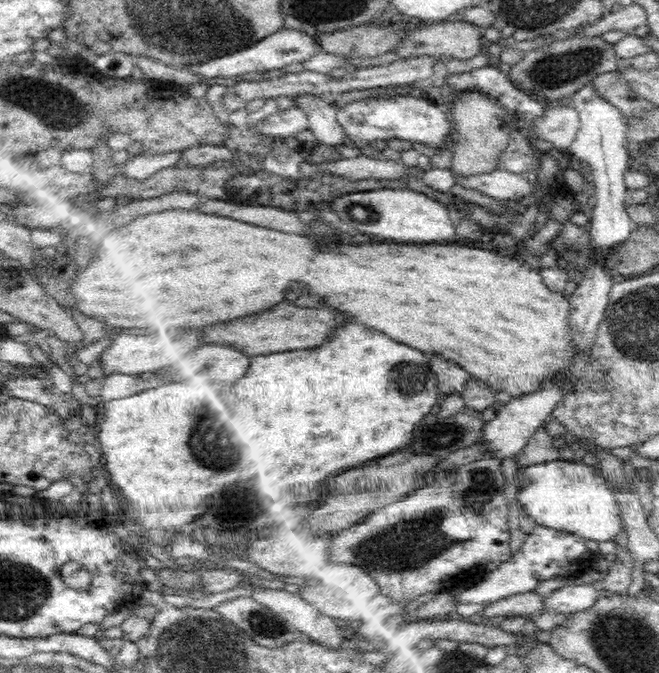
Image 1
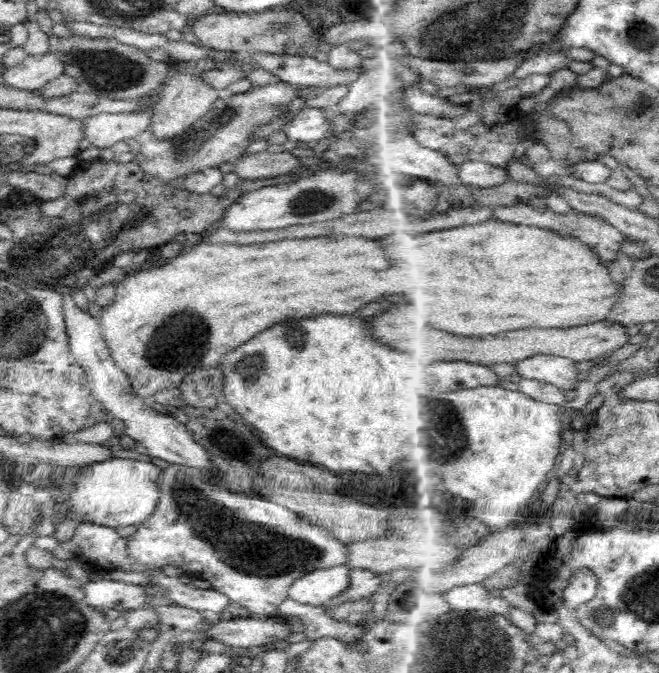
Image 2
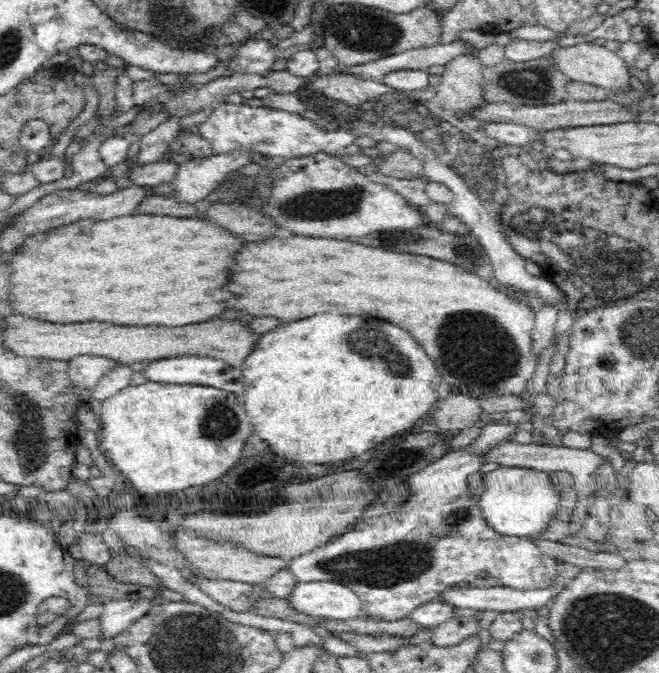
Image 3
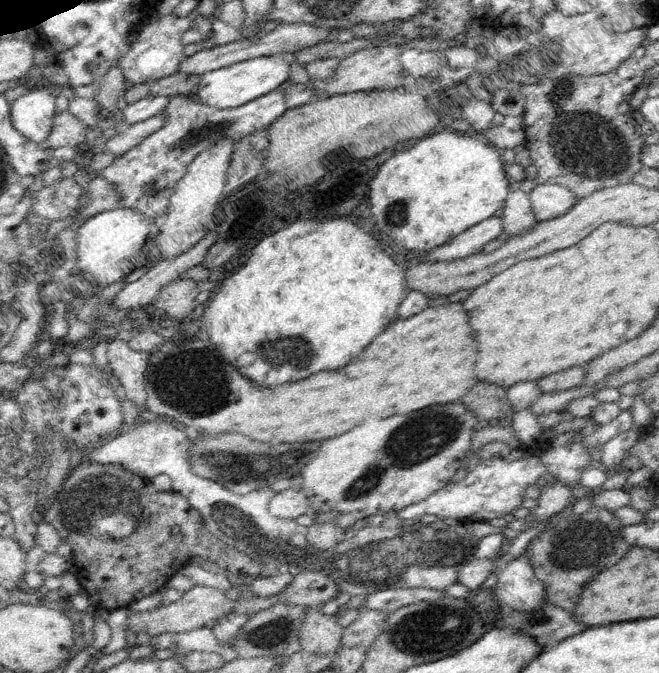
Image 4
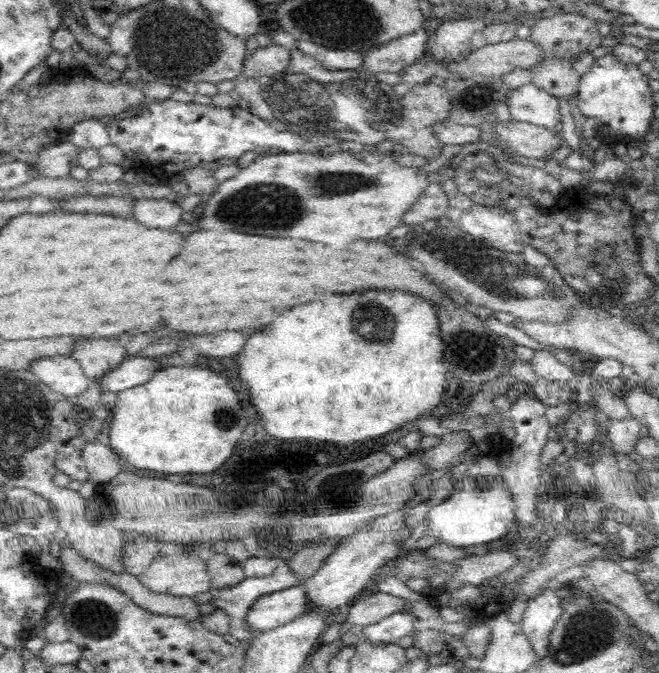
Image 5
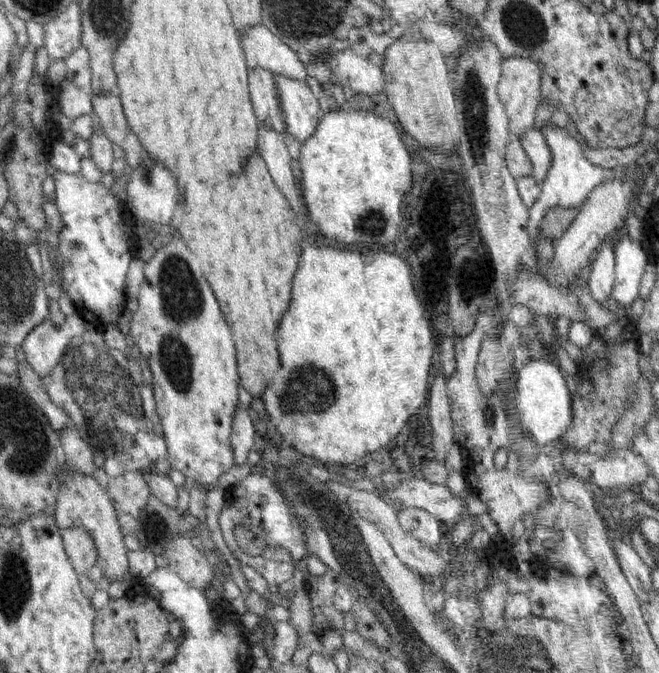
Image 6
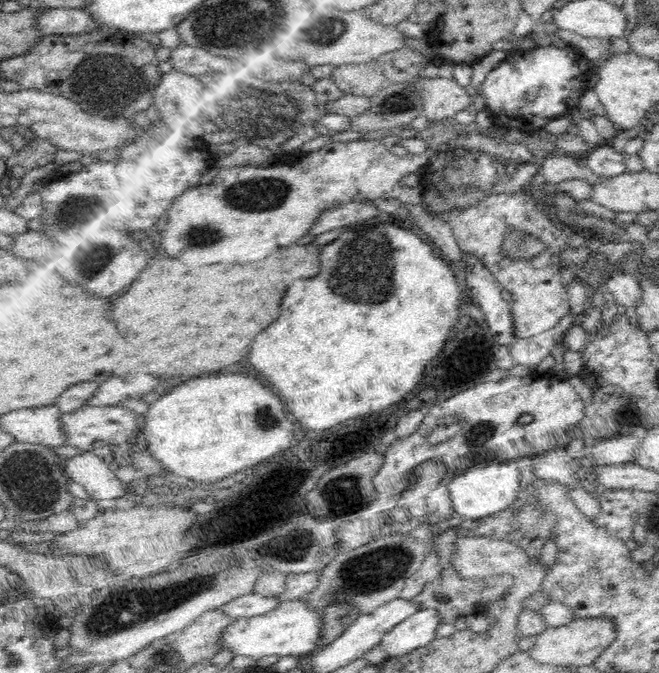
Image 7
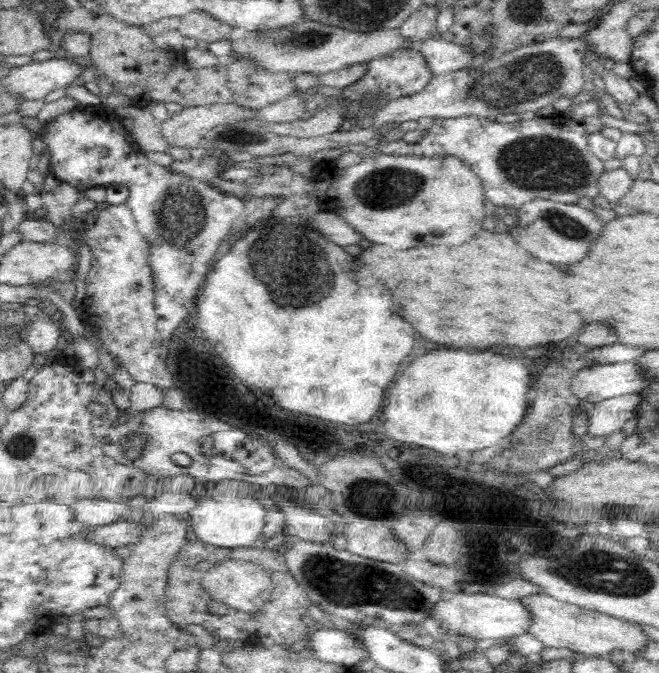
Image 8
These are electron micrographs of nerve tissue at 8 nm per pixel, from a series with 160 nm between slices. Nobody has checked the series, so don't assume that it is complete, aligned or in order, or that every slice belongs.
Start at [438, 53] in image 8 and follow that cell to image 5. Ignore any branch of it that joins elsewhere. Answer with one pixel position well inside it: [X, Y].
[267, 61]

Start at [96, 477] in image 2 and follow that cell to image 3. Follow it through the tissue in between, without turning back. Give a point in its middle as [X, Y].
[517, 502]

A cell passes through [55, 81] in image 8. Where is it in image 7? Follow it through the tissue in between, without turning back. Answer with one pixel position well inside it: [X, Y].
[593, 18]

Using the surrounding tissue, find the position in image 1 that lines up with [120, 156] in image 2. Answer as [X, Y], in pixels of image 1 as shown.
[534, 159]

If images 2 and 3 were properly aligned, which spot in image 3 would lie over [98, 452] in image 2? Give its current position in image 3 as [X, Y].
[560, 459]

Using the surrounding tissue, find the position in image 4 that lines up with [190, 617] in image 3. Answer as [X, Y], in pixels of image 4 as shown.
[348, 24]

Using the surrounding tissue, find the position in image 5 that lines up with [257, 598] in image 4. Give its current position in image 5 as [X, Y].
[498, 124]

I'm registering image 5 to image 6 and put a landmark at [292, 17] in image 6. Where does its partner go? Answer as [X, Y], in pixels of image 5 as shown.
[14, 401]

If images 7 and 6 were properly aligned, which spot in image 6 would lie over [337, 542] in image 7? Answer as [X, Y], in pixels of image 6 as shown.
[511, 234]

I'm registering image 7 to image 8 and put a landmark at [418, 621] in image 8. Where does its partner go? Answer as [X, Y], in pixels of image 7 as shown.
[306, 630]

